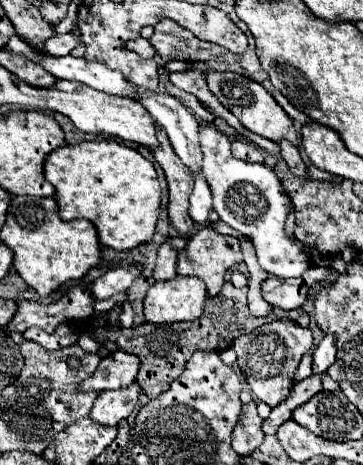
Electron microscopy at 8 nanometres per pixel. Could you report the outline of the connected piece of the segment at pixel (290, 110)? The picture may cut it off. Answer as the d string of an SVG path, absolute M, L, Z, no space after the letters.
M270 89L270 91L272 91L272 95L276 97L276 101L280 103L280 107L282 107L282 109L284 109L284 111L294 119L294 121L298 121L298 123L302 123L302 125L310 121L310 119L308 119L302 111L298 111L298 109L296 109L296 107L294 107L294 105L292 105L292 103L290 103L290 101L280 93L280 91L274 91L274 89Z

